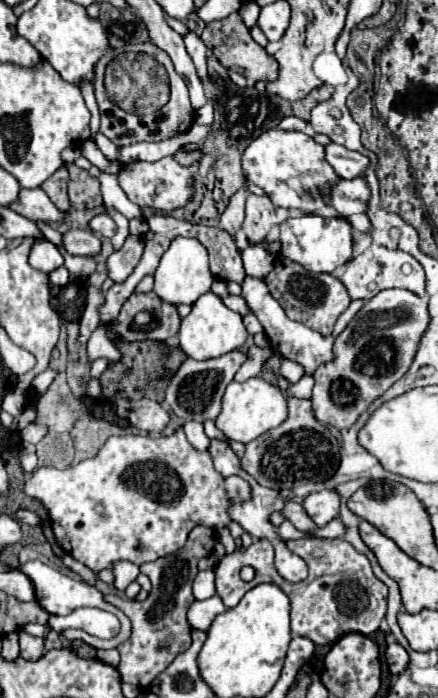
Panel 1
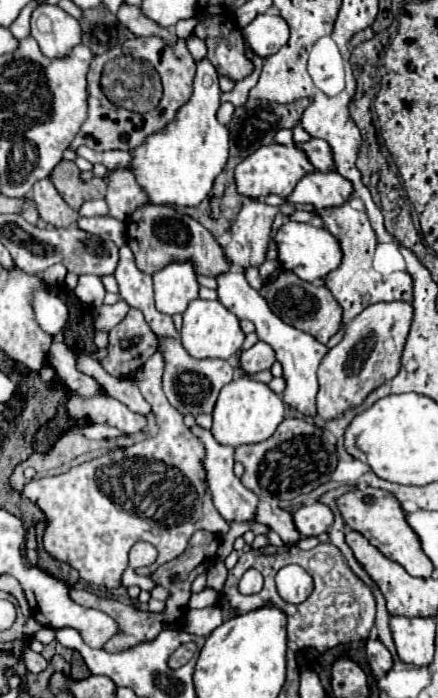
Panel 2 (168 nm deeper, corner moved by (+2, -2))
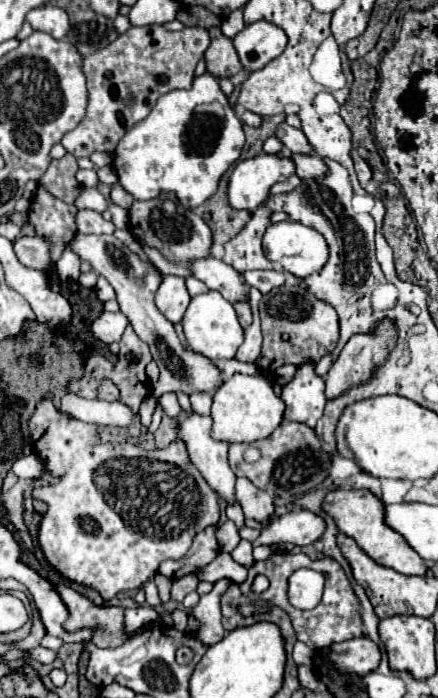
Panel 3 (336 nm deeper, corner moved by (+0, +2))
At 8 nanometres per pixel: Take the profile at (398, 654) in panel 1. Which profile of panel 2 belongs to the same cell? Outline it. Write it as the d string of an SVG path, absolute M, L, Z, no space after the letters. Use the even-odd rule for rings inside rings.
M378 639L366 641L366 659L368 659L372 675L378 679L384 677L392 667L392 655L388 653L388 649Z

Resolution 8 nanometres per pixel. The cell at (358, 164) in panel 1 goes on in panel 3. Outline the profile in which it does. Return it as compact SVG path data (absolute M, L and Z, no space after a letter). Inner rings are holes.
M280 123L280 127L276 129L276 137L292 151L292 153L300 153L300 155L316 155L314 147L310 145L310 141L306 139L306 135L302 133L302 129L294 129L288 123Z

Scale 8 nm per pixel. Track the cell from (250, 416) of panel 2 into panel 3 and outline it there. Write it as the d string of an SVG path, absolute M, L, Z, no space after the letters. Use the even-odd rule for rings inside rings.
M236 373L226 379L214 395L212 437L228 443L252 443L258 439L266 439L282 423L282 415L284 401L274 393L266 377L250 377Z

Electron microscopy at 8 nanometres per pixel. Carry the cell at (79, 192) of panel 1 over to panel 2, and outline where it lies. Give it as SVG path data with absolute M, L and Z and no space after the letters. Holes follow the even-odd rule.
M60 161L54 171L50 173L50 181L62 195L62 199L74 207L80 209L84 201L90 199L104 199L106 197L106 183L104 179L94 177L92 181L84 183L80 181L80 169L76 167L74 161Z

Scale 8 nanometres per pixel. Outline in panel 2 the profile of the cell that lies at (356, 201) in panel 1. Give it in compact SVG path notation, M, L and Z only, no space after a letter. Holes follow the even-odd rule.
M312 171L304 175L296 189L288 195L290 203L310 203L316 207L338 207L352 193L350 181L346 181L338 171Z

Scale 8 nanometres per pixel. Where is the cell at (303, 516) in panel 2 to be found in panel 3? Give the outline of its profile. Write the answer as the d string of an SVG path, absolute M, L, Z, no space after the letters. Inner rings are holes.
M294 509L282 517L270 519L268 527L254 541L254 545L308 545L322 537L324 519L308 509Z

